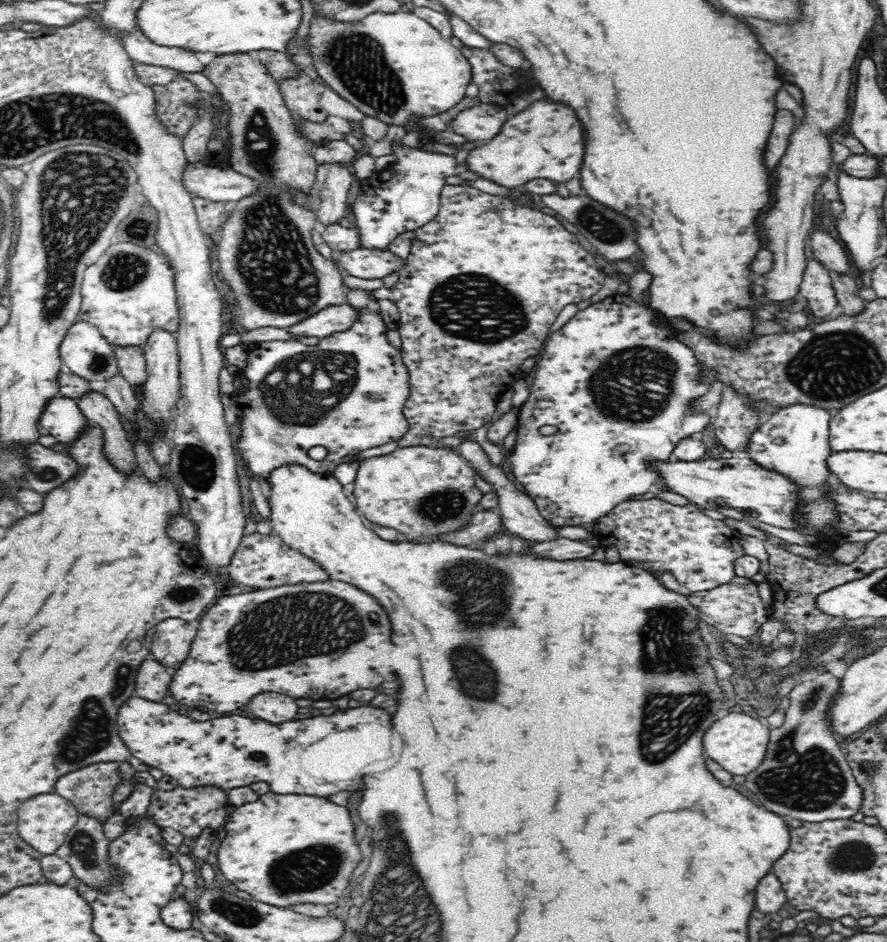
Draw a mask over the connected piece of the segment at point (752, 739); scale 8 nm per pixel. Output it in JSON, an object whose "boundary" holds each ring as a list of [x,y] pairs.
{"boundary":[[[732,712],[726,718],[720,718],[718,722],[714,722],[712,728],[706,732],[703,744],[704,749],[706,749],[706,756],[718,762],[722,768],[733,775],[744,776],[762,764],[766,750],[768,750],[770,732],[768,726],[764,726],[754,716],[743,712],[740,714]]]}

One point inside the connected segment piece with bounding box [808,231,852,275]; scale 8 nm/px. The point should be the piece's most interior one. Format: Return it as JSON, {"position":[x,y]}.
{"position":[827,250]}

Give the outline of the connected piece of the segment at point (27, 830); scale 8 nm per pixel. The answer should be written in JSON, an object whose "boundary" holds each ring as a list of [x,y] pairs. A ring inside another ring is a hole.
{"boundary":[[[40,794],[36,798],[30,798],[18,810],[20,838],[43,855],[55,854],[56,850],[64,844],[68,832],[77,823],[78,814],[72,803],[59,794]]]}

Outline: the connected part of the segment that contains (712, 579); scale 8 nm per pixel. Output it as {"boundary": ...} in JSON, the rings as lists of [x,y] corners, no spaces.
{"boundary":[[[658,496],[628,499],[584,527],[599,540],[600,545],[612,541],[620,553],[620,560],[630,564],[640,562],[638,566],[658,576],[665,570],[670,571],[686,593],[712,590],[730,582],[736,575],[736,559],[745,555],[740,544],[744,536],[730,529],[723,520],[710,518],[690,502],[678,506],[664,502]]]}

